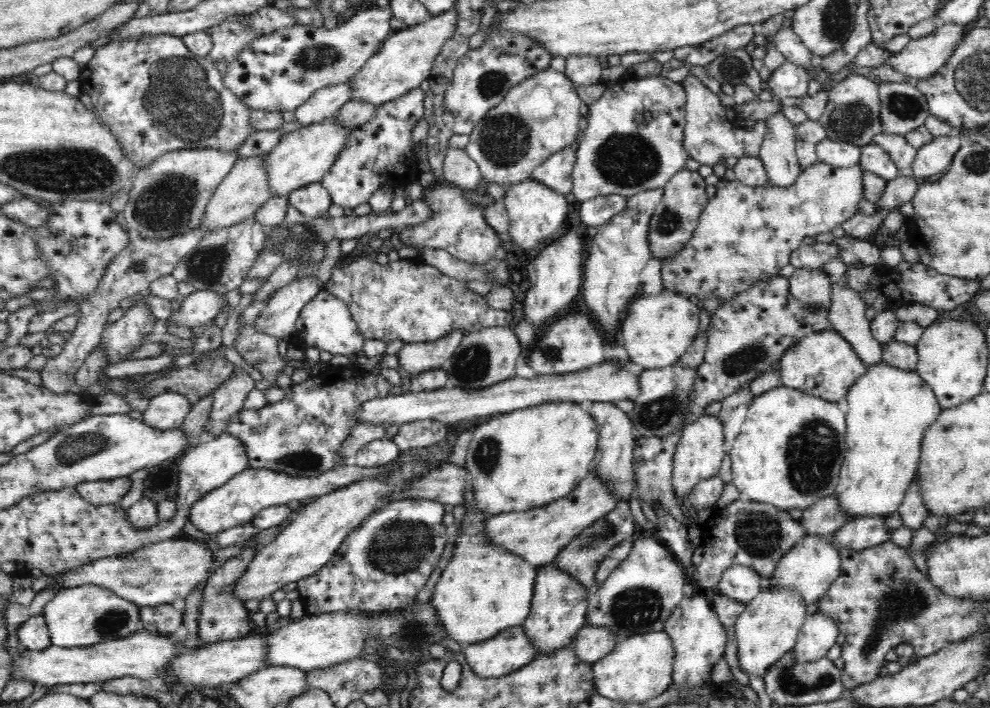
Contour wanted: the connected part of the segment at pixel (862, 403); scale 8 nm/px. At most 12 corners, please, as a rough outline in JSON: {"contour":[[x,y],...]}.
{"contour":[[868,367],[846,396],[835,490],[850,518],[900,508],[943,411],[916,371]]}

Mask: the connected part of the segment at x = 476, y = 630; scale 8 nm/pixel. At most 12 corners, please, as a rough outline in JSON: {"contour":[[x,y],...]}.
{"contour":[[464,503],[460,538],[433,591],[462,646],[520,626],[537,567],[485,537]]}

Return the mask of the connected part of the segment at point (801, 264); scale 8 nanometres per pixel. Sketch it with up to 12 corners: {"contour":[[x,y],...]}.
{"contour":[[815,242],[792,251],[795,268],[822,269],[840,257],[833,243]]}

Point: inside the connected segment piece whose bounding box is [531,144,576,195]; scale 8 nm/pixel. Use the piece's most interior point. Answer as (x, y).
(555, 172)

